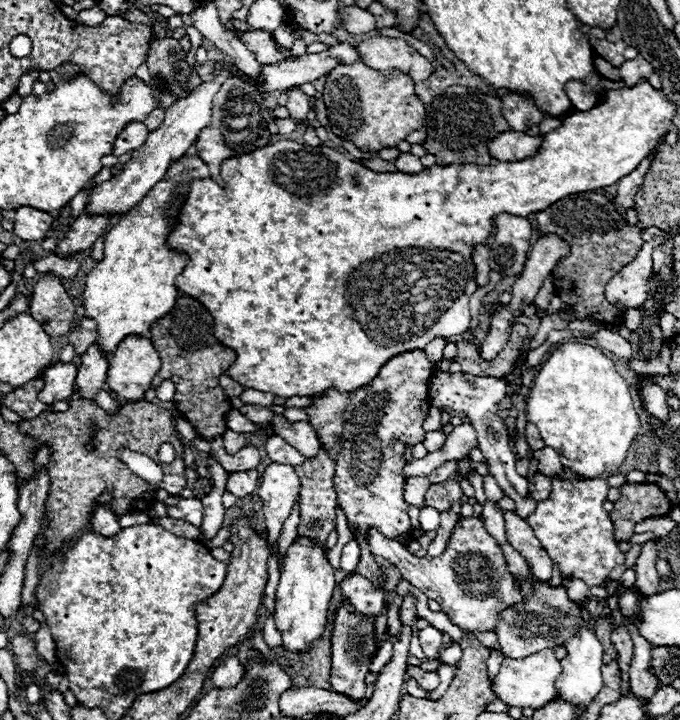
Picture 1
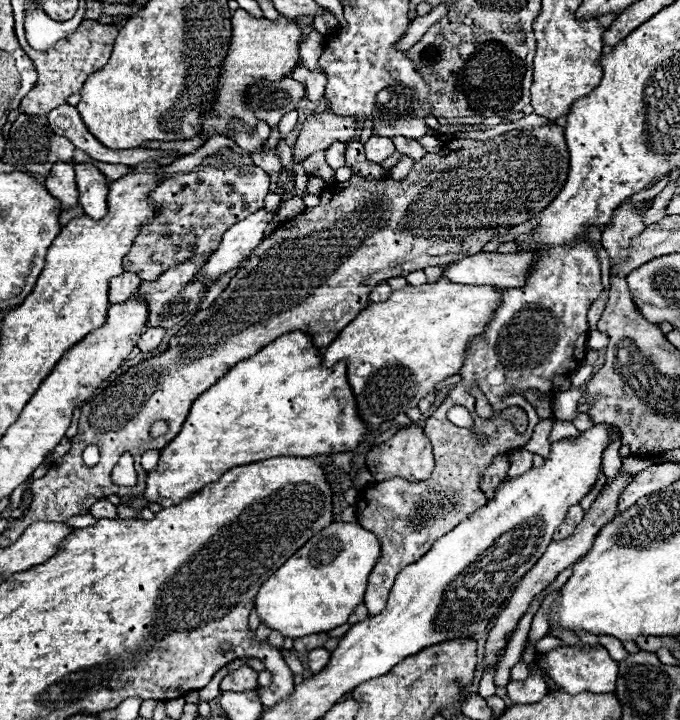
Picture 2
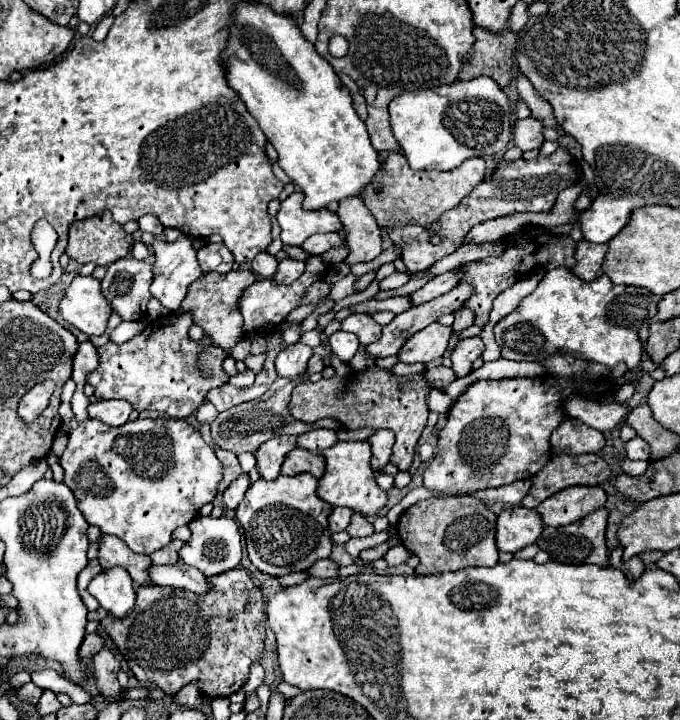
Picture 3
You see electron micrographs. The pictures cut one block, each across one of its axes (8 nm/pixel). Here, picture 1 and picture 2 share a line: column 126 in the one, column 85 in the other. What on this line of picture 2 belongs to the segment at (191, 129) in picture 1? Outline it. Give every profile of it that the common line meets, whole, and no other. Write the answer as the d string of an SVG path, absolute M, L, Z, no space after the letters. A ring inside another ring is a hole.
M90 162L74 164L74 170L76 170L76 184L78 184L78 202L82 204L84 212L94 220L104 218L106 196L108 196L106 176Z

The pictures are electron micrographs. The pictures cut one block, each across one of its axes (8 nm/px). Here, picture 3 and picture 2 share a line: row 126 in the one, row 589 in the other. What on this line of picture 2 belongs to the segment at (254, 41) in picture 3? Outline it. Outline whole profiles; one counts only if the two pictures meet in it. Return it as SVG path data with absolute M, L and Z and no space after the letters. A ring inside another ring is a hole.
M332 522L322 532L316 532L290 560L278 568L276 574L268 578L268 582L260 588L256 596L256 610L262 622L266 622L272 630L282 632L286 638L302 638L308 634L330 632L342 624L346 624L348 616L362 604L370 570L376 566L380 558L380 542L372 532L360 528L358 522Z

